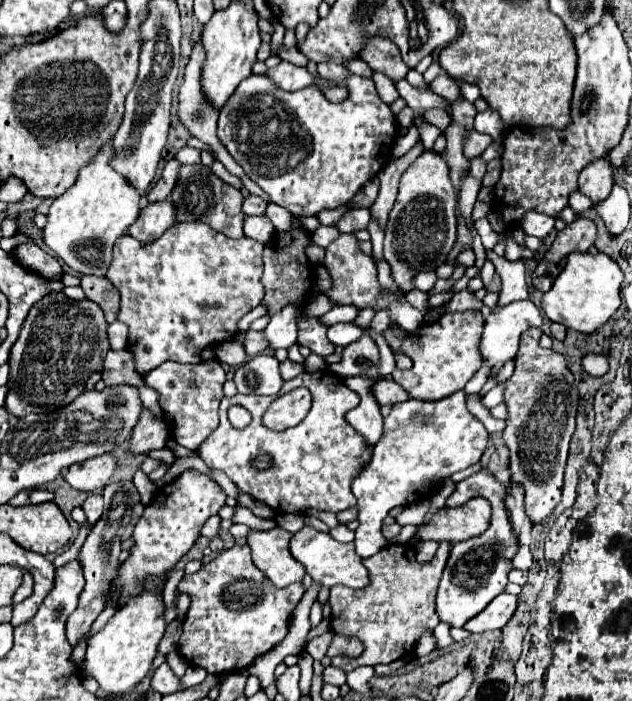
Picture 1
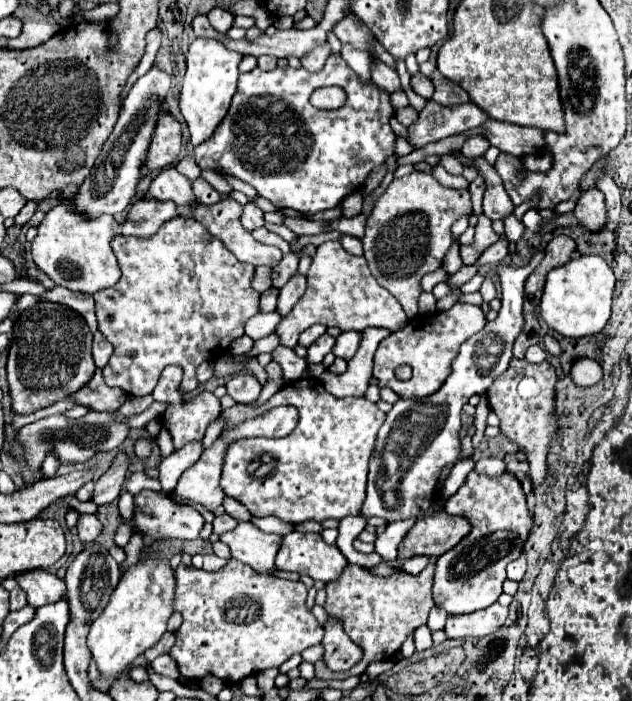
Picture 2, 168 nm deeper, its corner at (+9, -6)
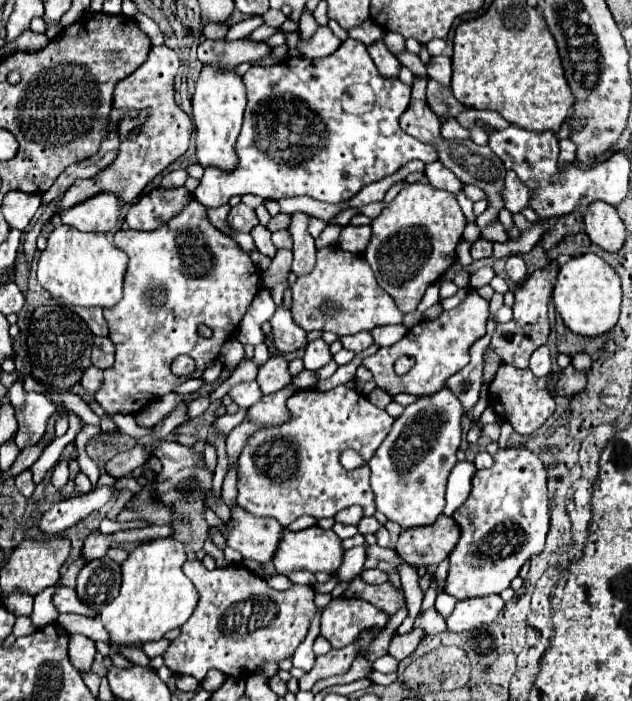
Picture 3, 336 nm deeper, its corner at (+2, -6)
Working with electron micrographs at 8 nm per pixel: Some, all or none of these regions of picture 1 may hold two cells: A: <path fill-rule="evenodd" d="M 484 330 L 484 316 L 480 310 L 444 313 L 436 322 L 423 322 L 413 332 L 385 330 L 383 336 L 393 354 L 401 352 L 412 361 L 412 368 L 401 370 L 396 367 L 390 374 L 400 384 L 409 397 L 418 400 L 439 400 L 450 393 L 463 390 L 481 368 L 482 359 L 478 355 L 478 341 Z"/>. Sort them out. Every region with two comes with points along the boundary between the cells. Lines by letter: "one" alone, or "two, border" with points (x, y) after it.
A: one

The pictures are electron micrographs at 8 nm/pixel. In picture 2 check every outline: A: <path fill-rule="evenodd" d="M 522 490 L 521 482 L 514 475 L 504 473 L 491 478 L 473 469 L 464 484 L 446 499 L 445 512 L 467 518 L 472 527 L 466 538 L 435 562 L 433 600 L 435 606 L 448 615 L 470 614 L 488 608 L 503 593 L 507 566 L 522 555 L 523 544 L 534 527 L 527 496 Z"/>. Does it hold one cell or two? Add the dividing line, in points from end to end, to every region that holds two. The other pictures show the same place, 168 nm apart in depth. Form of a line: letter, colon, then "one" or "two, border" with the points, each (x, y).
A: one

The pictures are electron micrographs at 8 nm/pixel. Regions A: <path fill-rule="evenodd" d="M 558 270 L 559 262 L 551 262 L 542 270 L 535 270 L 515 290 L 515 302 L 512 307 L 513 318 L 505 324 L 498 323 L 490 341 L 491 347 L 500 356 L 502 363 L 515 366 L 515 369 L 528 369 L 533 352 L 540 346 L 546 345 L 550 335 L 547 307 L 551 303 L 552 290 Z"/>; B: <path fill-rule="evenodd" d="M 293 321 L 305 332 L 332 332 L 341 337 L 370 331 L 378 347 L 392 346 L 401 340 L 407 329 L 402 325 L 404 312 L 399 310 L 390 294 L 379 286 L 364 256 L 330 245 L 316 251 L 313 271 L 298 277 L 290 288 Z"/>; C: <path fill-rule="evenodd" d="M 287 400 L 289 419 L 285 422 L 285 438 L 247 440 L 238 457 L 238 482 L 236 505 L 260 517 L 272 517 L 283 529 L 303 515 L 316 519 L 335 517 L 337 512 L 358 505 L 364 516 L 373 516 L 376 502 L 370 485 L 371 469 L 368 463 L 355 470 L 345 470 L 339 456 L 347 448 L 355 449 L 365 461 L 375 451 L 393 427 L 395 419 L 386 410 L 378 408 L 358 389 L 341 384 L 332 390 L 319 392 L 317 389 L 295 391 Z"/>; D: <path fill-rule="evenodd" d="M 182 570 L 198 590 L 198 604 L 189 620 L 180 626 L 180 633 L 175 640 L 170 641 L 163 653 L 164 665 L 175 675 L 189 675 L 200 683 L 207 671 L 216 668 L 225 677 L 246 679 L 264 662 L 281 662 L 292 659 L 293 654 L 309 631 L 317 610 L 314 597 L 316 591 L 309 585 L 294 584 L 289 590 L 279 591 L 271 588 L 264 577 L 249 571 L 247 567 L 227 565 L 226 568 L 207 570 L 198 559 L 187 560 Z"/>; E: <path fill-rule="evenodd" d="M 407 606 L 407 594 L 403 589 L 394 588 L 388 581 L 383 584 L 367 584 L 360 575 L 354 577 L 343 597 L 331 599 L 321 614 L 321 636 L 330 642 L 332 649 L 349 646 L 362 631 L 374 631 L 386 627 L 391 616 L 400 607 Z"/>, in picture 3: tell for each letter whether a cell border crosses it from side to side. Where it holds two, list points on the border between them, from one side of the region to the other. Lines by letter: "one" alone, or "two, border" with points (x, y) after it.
A: one
B: two, border (401, 324), (377, 325), (370, 331)
C: one
D: one
E: two, border (343, 596), (364, 599), (381, 609), (388, 617)

